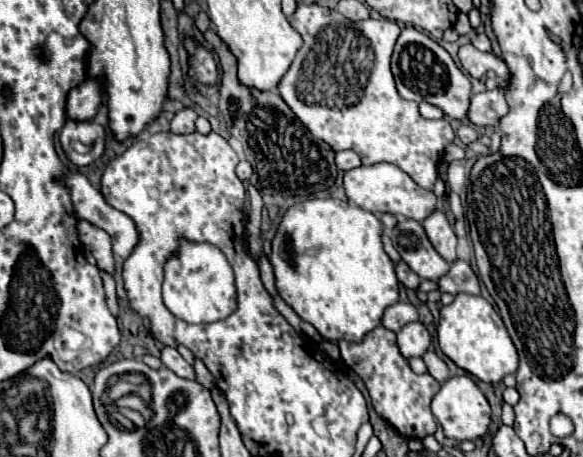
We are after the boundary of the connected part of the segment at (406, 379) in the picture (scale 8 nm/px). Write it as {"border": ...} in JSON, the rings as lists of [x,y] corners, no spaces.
{"border":[[[376,326],[370,334],[364,336],[362,342],[346,342],[340,340],[340,356],[342,360],[362,378],[364,386],[370,392],[370,400],[374,410],[392,424],[400,436],[404,438],[424,438],[436,432],[436,420],[430,412],[430,400],[440,390],[440,384],[430,374],[414,374],[400,354],[396,344],[396,334],[386,330],[384,326]]]}

